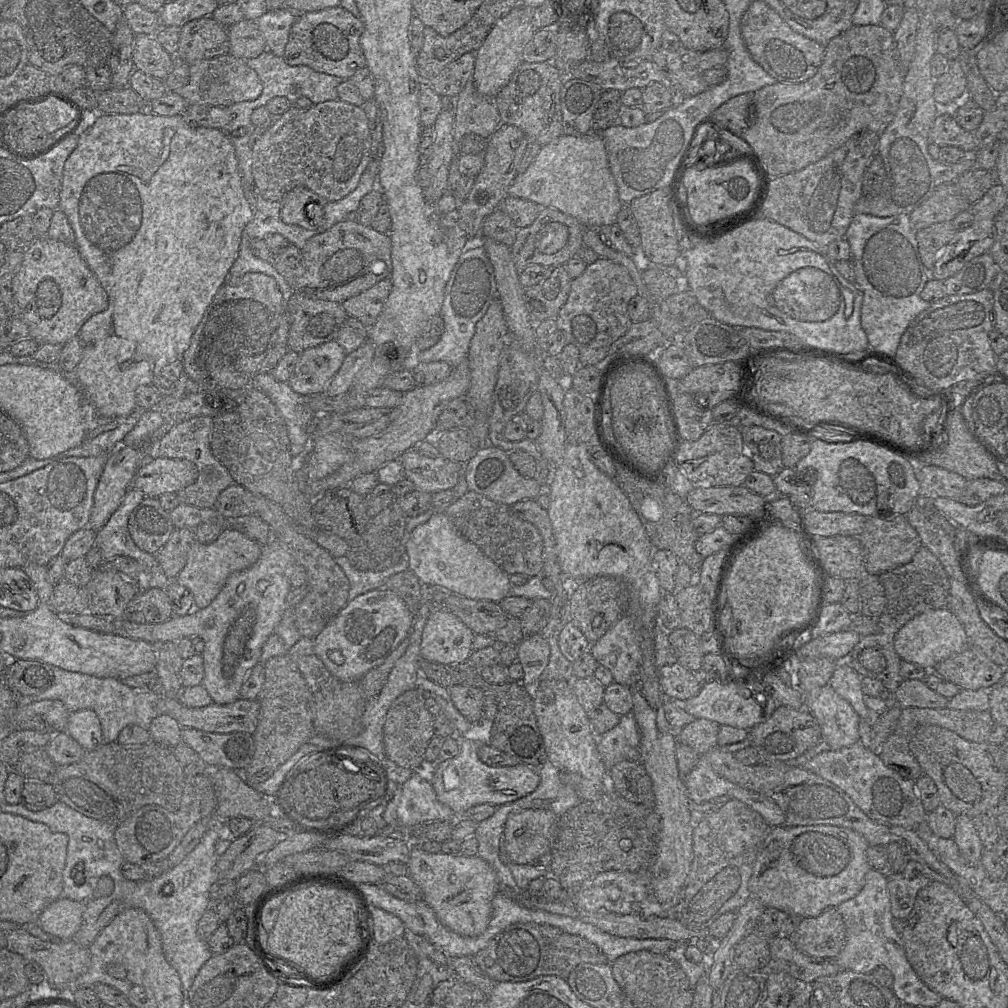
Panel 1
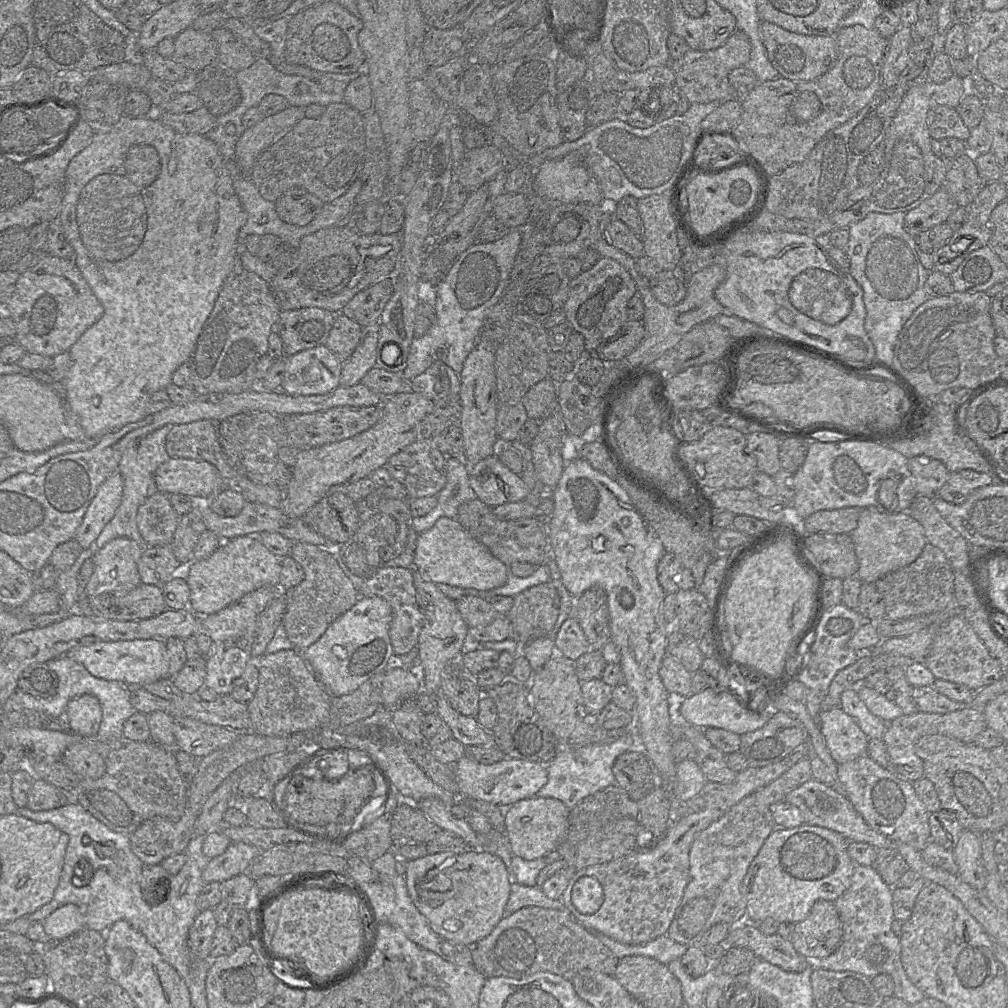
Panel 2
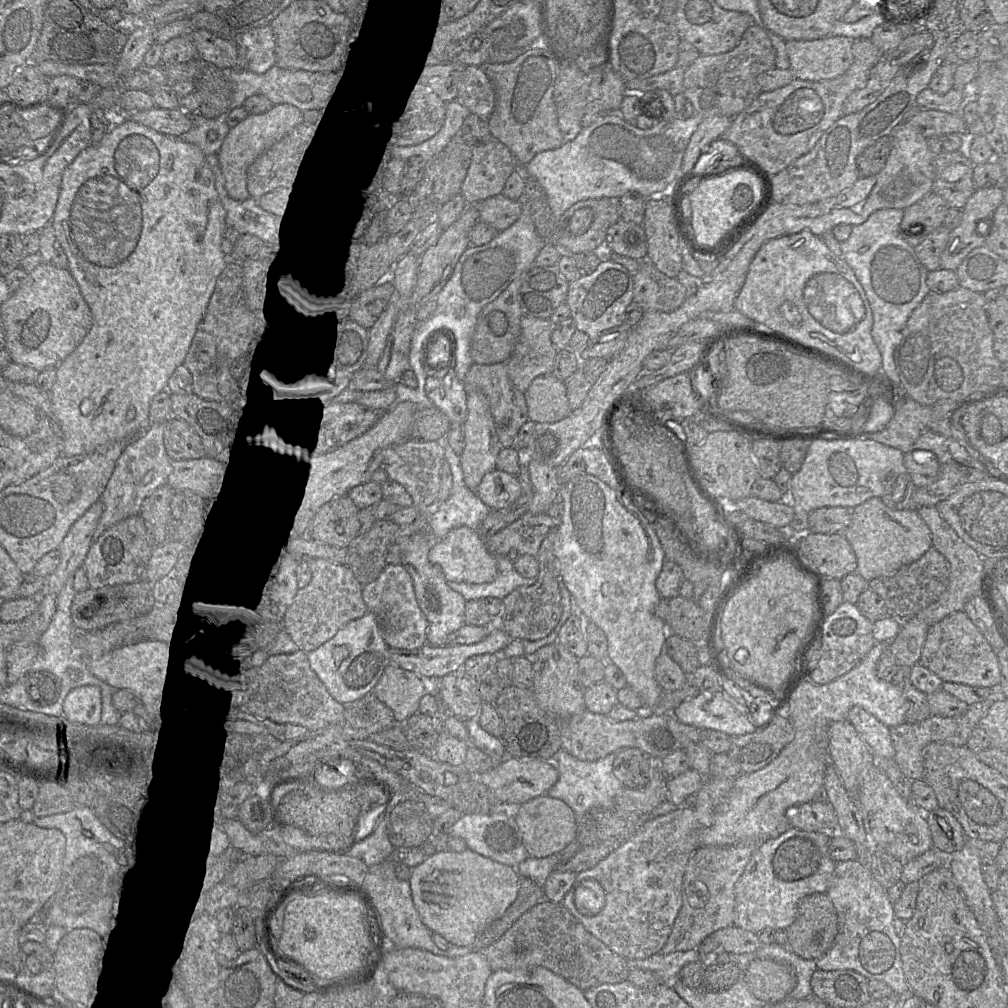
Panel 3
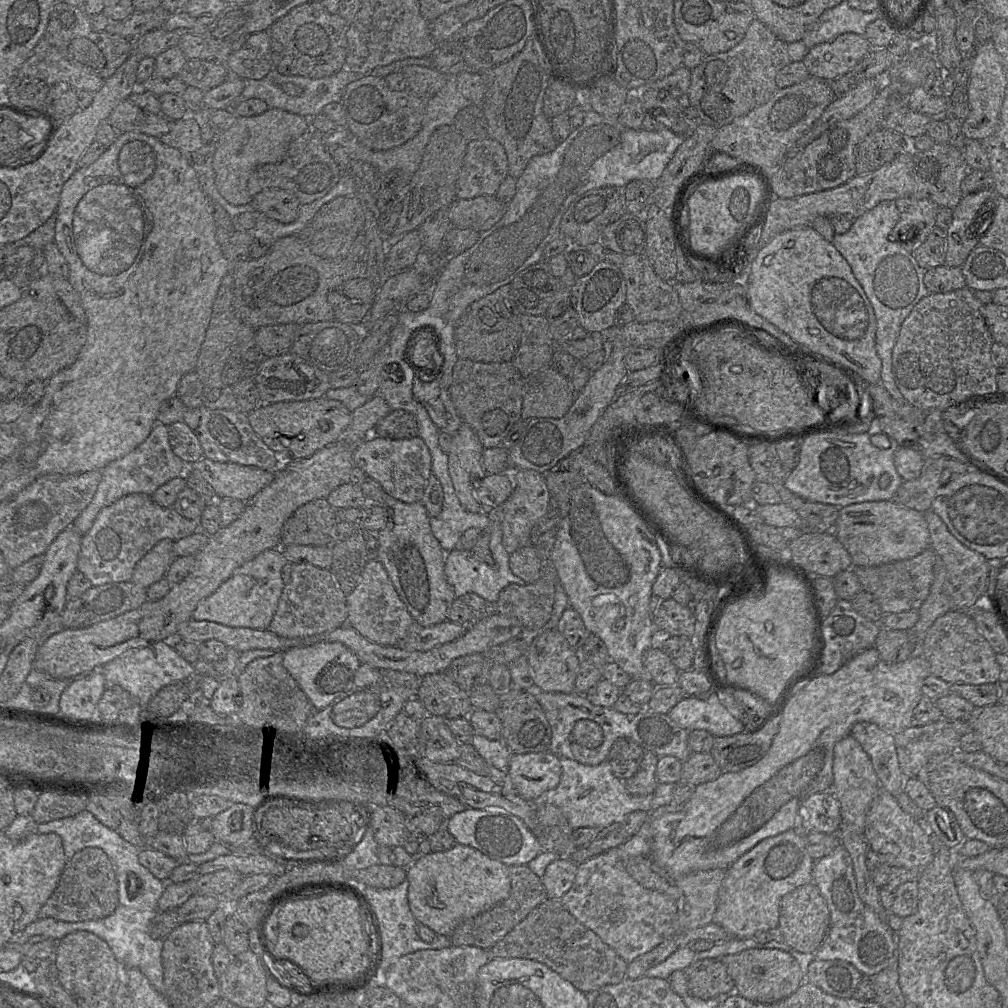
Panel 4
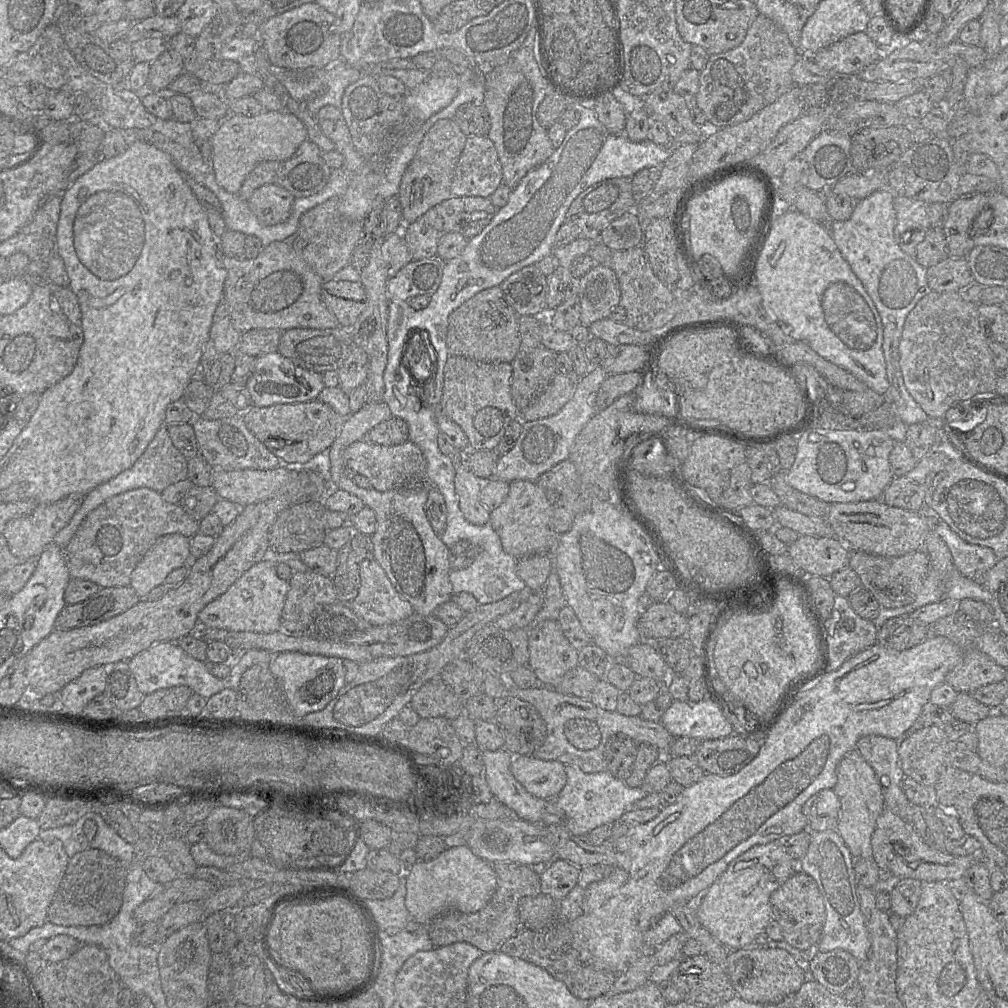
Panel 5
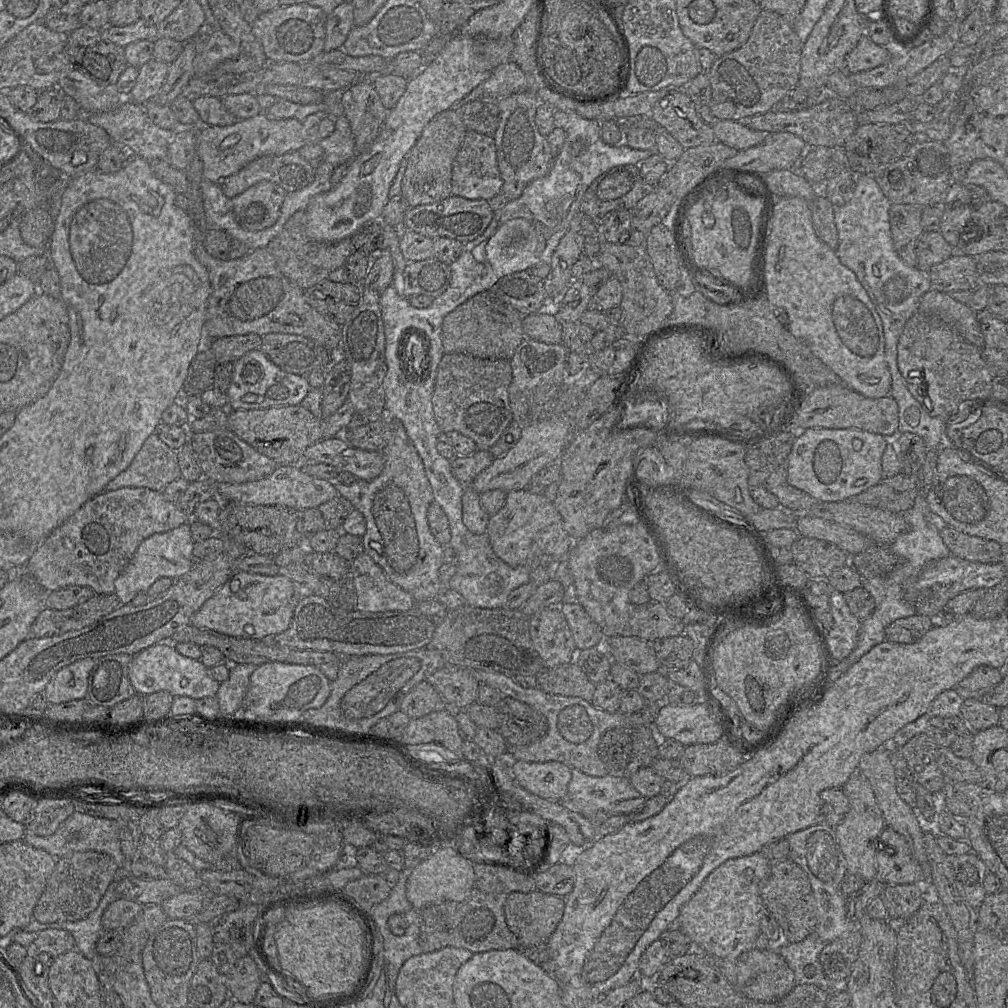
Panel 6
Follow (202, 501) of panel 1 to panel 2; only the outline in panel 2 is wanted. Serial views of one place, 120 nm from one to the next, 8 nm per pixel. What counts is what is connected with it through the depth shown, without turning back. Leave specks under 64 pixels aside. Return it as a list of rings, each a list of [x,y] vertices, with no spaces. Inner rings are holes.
[[[196,420],[172,425],[165,448],[171,458],[195,459],[213,464],[229,486],[234,484],[234,470],[219,444],[215,421]]]

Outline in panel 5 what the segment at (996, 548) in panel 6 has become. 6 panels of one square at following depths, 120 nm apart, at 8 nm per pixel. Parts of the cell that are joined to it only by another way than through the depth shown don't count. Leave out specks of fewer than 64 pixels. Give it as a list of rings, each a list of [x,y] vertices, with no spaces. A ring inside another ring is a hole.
[[[940,519],[936,520],[934,531],[949,548],[956,570],[966,578],[978,580],[998,562],[992,549],[967,543]]]

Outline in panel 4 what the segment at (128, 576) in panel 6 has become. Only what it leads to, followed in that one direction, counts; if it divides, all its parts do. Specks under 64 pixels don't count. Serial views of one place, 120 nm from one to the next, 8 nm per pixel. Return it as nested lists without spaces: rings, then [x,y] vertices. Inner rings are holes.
[[[164,539],[159,541],[136,564],[131,582],[148,588],[165,577],[171,563],[176,558],[173,550],[174,541]]]

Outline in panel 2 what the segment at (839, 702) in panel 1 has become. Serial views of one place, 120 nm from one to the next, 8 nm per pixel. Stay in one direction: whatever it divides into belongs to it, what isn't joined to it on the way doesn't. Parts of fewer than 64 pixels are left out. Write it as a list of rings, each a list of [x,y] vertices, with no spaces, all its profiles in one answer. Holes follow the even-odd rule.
[[[840,706],[823,710],[817,718],[826,746],[837,764],[867,754],[869,738]]]

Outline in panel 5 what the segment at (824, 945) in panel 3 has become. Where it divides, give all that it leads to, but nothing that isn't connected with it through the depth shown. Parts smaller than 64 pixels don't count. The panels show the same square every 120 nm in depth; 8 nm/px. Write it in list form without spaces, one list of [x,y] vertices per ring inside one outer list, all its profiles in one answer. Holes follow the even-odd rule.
[[[798,870],[771,893],[769,900],[772,917],[782,929],[783,940],[802,951],[815,950],[826,918],[824,901],[815,880]]]

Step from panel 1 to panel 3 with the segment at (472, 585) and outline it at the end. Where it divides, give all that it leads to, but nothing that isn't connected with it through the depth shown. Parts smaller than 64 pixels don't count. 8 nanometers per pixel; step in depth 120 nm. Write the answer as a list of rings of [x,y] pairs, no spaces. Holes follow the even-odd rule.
[[[466,526],[452,529],[443,538],[435,541],[428,552],[428,560],[438,567],[446,581],[483,584],[497,577],[497,561],[488,551],[477,529]]]

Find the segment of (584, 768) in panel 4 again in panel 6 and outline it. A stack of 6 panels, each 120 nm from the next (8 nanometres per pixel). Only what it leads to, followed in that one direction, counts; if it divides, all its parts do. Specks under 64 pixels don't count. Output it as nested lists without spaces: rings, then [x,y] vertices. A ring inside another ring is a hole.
[[[571,768],[571,775],[566,799],[561,803],[594,823],[607,818],[617,802],[642,797],[623,775],[596,777],[576,768]]]

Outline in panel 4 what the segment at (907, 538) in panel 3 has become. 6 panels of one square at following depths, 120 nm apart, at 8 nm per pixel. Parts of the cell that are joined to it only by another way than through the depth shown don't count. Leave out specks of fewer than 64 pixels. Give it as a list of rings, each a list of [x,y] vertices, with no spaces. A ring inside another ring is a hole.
[[[893,500],[867,501],[839,508],[833,532],[849,552],[853,566],[873,567],[914,558],[930,548],[924,513]]]

